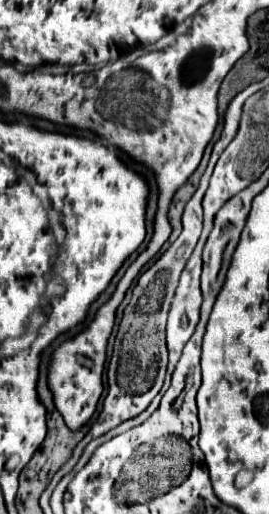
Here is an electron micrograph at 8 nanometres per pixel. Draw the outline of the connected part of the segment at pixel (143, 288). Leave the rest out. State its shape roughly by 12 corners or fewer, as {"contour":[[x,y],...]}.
{"contour":[[217,159],[175,243],[137,281],[83,447],[143,413],[167,373],[167,313],[203,225]]}

